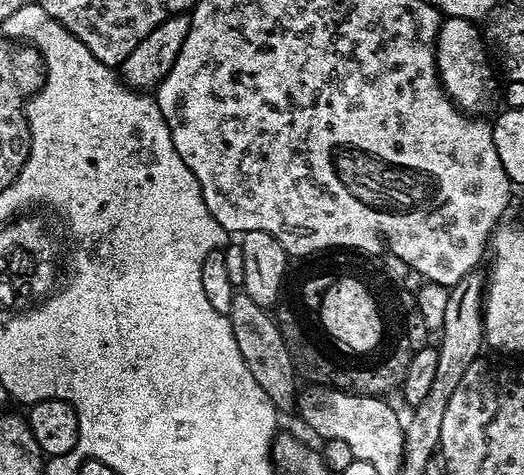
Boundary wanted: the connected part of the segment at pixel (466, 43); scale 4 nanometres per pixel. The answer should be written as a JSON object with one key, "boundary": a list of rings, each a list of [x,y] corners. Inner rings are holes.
{"boundary":[[[444,17],[441,20],[436,40],[436,74],[439,75],[442,87],[452,102],[469,115],[484,115],[484,112],[491,107],[492,100],[495,97],[497,100],[498,85],[496,89],[497,74],[494,72],[494,62],[485,44],[485,34],[475,21],[461,17]]]}

